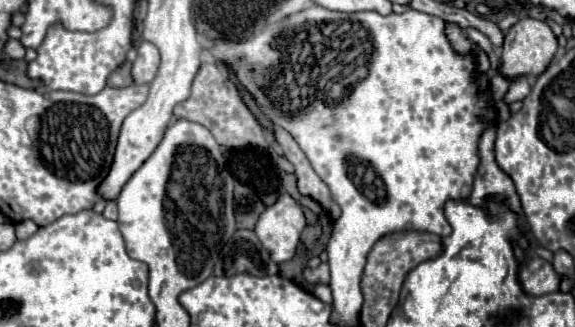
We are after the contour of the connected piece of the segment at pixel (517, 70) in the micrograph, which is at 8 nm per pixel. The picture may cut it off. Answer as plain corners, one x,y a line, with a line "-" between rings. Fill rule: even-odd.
525,17
505,33
499,75
509,79
509,81
515,81
515,79
525,77
525,75
535,75
537,77
547,69
547,65
551,63
555,51
557,51
557,37
549,29
549,25
545,21

